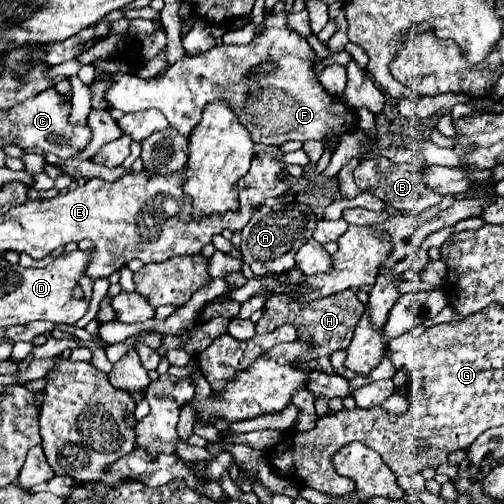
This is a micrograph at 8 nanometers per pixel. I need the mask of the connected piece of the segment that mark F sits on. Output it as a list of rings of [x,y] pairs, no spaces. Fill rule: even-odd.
[[[269,28],[247,46],[221,44],[199,56],[183,56],[159,78],[145,80],[137,74],[105,76],[113,82],[105,92],[105,100],[111,108],[119,108],[123,112],[157,108],[181,134],[191,134],[201,120],[203,106],[217,98],[225,98],[239,114],[241,124],[249,128],[255,144],[281,146],[287,140],[305,142],[323,140],[325,136],[333,136],[333,140],[337,140],[343,132],[355,128],[355,116],[341,98],[329,96],[317,82],[313,76],[315,62],[315,52],[297,32]],[[265,58],[277,60],[279,72],[247,80],[247,70]]]

